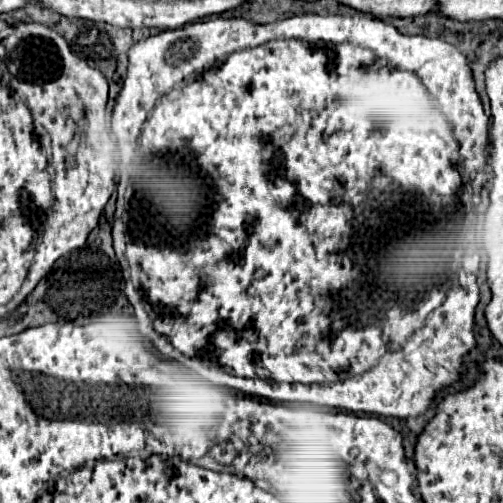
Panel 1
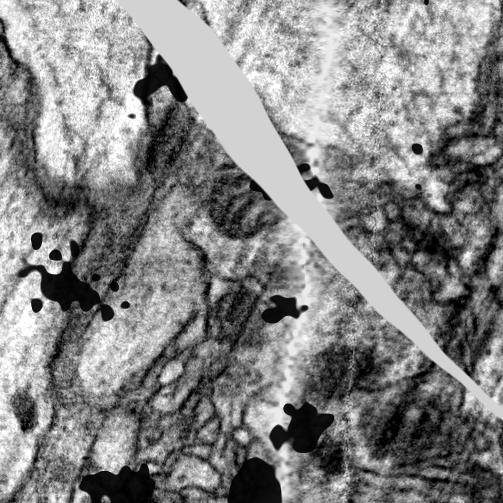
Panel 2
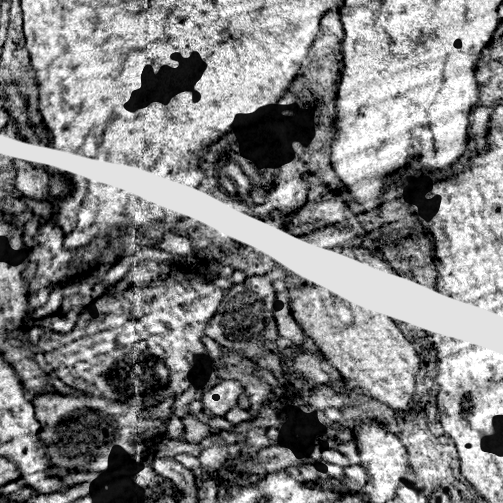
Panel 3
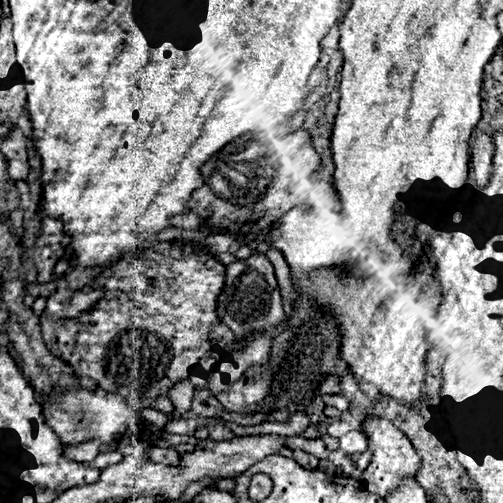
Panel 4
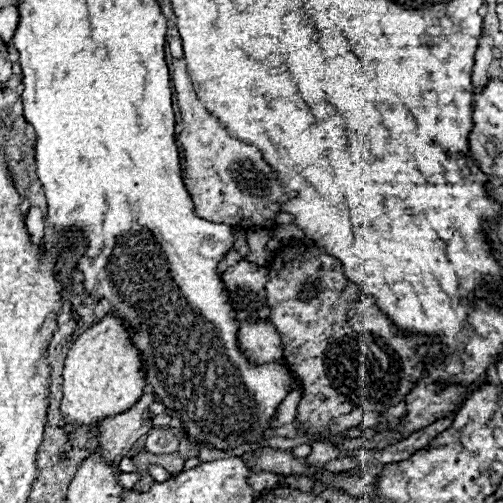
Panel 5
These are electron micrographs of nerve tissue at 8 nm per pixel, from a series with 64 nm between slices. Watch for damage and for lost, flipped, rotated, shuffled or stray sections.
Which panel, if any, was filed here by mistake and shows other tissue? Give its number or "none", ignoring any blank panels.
1

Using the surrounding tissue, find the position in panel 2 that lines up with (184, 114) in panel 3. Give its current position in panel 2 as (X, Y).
(335, 112)

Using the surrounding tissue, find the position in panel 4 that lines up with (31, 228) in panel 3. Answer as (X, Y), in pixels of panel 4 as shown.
(30, 214)

